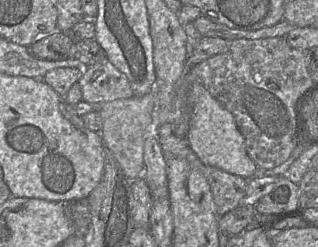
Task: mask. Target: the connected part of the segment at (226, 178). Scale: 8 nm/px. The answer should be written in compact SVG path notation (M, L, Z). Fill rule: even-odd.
M193 152L189 153L187 159L208 181L219 217L241 205L249 179L207 166Z

